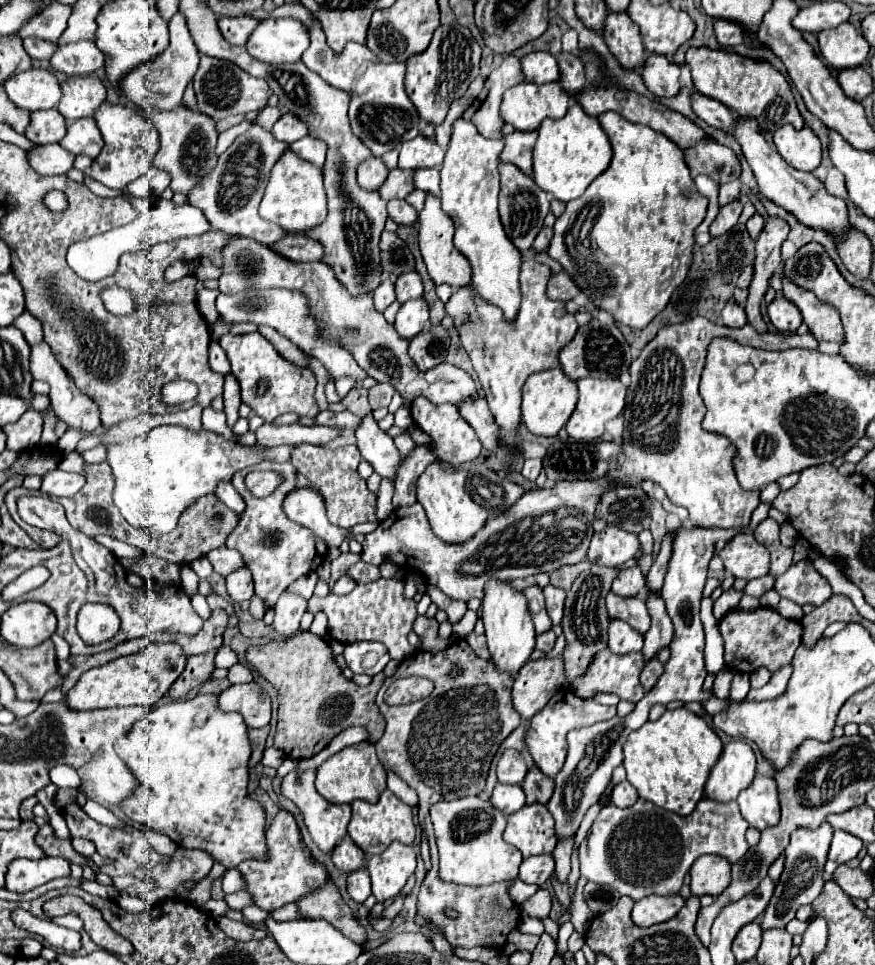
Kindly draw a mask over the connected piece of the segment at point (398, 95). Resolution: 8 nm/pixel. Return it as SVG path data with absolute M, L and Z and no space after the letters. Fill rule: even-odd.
M284 2L282 6L274 8L270 12L260 8L249 15L258 20L264 20L265 17L286 18L288 16L288 18L298 18L308 26L312 44L306 50L306 54L302 56L302 62L312 72L322 76L330 86L346 90L352 96L352 106L350 106L352 132L372 150L374 156L382 156L384 152L398 148L402 142L412 140L420 134L422 120L418 116L416 106L412 104L412 100L408 98L408 94L404 90L404 74L406 74L404 62L384 64L376 58L376 54L368 46L358 44L358 42L348 42L344 46L344 50L336 54L326 44L326 36L324 36L320 20L314 18L314 14L310 10L306 10L306 6L302 6L302 2Z

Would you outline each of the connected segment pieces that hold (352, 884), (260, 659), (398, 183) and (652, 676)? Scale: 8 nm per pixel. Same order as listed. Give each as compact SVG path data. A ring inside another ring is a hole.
M366 868L356 870L348 876L348 894L358 904L362 904L372 894L370 892L370 876L366 874Z
M310 630L298 632L286 642L272 640L264 646L250 646L246 650L246 660L278 690L280 706L274 746L282 750L286 758L310 758L350 726L366 728L370 744L376 744L376 740L382 736L384 718L374 698L386 676L380 672L368 686L356 686L352 680L344 678L330 644Z
M394 168L394 170L390 170L386 182L380 186L378 192L384 200L390 200L390 198L406 198L406 194L412 190L414 190L412 170Z
M652 658L644 664L642 672L640 672L640 682L644 686L644 690L650 690L654 686L654 682L658 680L658 674L662 674L662 664L658 658Z

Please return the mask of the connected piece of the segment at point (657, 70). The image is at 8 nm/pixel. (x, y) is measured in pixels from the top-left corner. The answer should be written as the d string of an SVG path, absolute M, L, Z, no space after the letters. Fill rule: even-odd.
M648 54L642 68L642 78L646 88L656 96L674 96L680 90L680 70L678 64L670 62L662 54Z

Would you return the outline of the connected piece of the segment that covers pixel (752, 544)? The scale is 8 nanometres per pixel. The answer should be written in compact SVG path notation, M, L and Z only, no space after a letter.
M736 534L722 550L718 550L718 556L724 562L724 570L732 572L734 578L752 580L768 574L770 554L766 554L766 548L758 544L752 534Z

